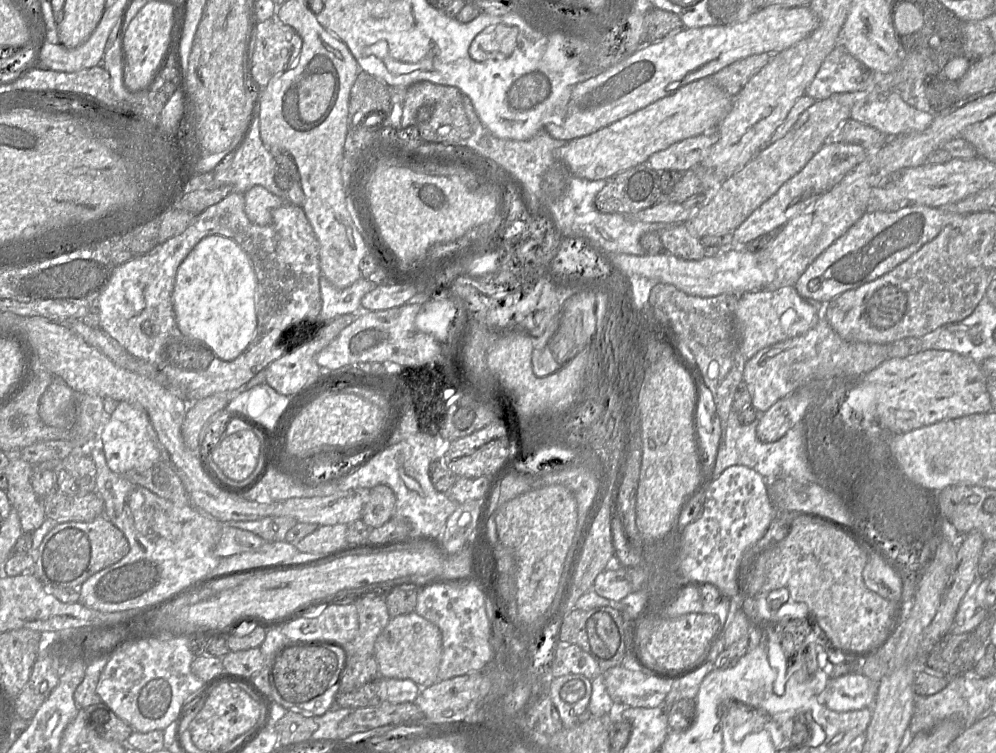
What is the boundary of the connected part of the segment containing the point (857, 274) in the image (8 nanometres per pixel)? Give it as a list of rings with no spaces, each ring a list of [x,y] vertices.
[[[924,205],[906,206],[896,211],[867,211],[806,268],[794,287],[805,299],[829,303],[844,292],[892,271],[958,217],[961,215],[947,209]]]

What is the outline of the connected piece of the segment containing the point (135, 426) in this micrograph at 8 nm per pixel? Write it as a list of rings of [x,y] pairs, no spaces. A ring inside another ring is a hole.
[[[128,402],[118,403],[102,430],[100,439],[107,465],[117,474],[124,474],[132,469],[147,469],[164,457],[164,450],[147,413],[139,406]]]

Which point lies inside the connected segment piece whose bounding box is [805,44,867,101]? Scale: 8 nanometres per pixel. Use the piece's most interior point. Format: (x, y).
(840, 72)

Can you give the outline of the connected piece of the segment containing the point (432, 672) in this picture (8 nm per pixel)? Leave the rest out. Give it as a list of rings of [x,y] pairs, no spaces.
[[[414,611],[391,618],[377,637],[373,653],[380,677],[411,679],[426,688],[437,682],[442,656],[442,636],[439,628]]]

